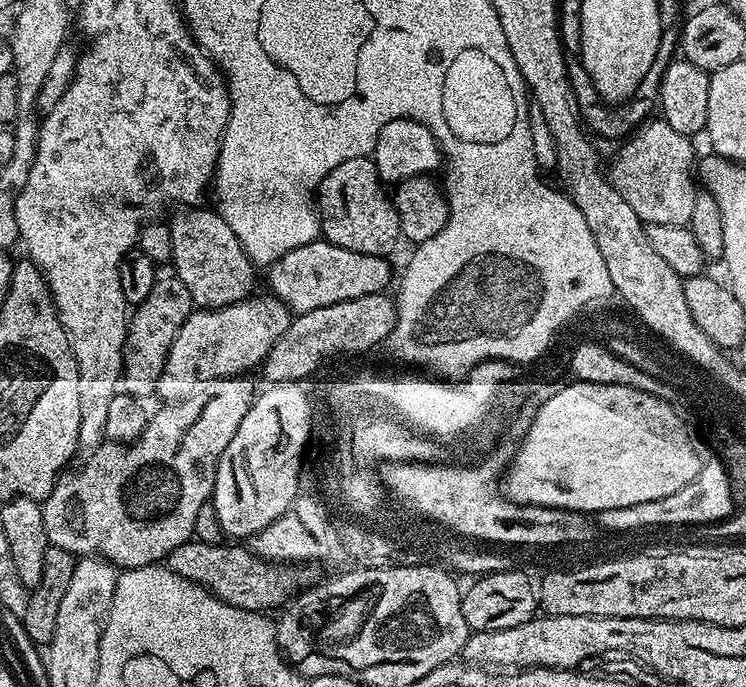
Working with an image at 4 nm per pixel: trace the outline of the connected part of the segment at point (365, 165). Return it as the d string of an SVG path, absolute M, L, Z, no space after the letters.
M366 156L350 158L326 174L318 189L318 215L323 239L358 254L387 257L402 240L389 189L380 179L375 160Z

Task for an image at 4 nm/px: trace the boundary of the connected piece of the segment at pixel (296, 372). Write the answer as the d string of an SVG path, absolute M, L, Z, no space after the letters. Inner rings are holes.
M384 292L366 294L346 302L334 302L334 306L322 306L299 313L286 334L274 342L270 354L264 359L262 371L269 385L307 381L307 376L318 371L331 356L344 356L347 352L368 352L379 344L381 347L395 325L396 302Z

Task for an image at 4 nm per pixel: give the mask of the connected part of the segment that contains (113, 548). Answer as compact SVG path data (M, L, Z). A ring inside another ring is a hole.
M247 375L227 376L224 380L212 380L209 384L197 387L196 391L187 396L185 400L165 403L160 406L164 408L158 409L156 413L153 411L149 415L145 429L133 442L105 442L99 448L91 449L89 456L92 457L81 468L73 467L71 470L61 472L60 477L56 480L54 490L42 501L44 525L46 526L49 545L71 552L77 557L101 556L103 560L109 560L111 564L115 564L117 569L127 570L141 568L147 564L160 564L175 548L187 544L189 540L193 539L194 521L198 518L198 510L202 510L202 506L209 503L212 498L212 487L214 486L218 462L222 458L226 446L230 446L230 438L234 438L234 430L238 430L242 418L246 418L246 410L250 410L253 399L257 395L258 388L255 388L248 379Z

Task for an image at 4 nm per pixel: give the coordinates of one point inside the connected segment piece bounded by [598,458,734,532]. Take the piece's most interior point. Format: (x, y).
(707, 499)

